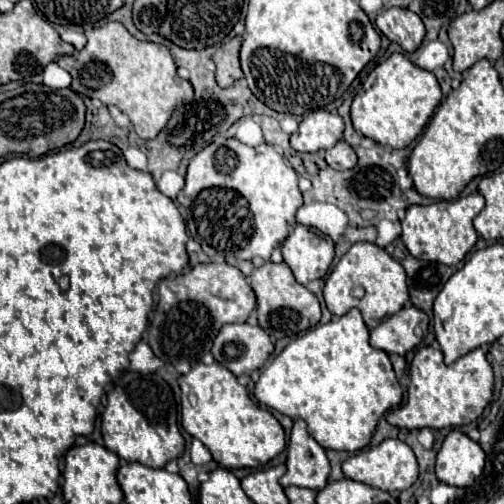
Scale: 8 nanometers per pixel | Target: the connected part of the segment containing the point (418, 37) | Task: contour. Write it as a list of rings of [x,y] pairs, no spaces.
[[[390,7],[376,17],[376,27],[406,51],[416,51],[426,35],[422,19],[410,9]]]

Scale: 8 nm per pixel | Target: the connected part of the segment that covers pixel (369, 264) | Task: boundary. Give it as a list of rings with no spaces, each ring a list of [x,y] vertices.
[[[354,243],[330,273],[324,285],[324,299],[328,309],[338,317],[348,313],[352,307],[358,307],[368,329],[374,329],[380,325],[382,319],[400,311],[410,299],[406,271],[386,253],[386,249],[374,243]]]

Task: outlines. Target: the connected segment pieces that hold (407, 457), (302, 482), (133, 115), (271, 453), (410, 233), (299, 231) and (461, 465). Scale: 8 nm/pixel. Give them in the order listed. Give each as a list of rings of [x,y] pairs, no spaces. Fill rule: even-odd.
[[[386,439],[376,447],[364,449],[352,457],[348,457],[342,465],[342,471],[348,479],[366,483],[376,489],[384,489],[388,493],[400,493],[408,489],[418,479],[418,463],[414,451],[400,439]]]
[[[304,419],[294,421],[286,467],[288,471],[280,479],[282,487],[296,485],[320,491],[328,483],[330,461],[326,457],[326,451],[308,435]]]
[[[110,21],[86,33],[88,43],[78,53],[72,87],[76,93],[98,99],[104,105],[116,105],[126,113],[140,139],[154,139],[172,117],[180,103],[192,101],[190,81],[180,79],[172,53],[166,45],[140,41],[122,23]]]
[[[196,365],[188,375],[178,379],[182,389],[182,427],[200,439],[212,453],[214,461],[226,469],[260,467],[272,461],[284,447],[286,435],[278,419],[264,407],[256,405],[248,389],[236,381],[232,371],[212,365]]]
[[[470,193],[452,201],[438,201],[430,205],[410,205],[406,209],[406,217],[402,219],[402,241],[416,259],[458,265],[478,241],[472,221],[484,209],[484,205],[486,201],[480,193]]]
[[[296,225],[284,239],[282,253],[296,281],[308,285],[328,273],[334,259],[334,241],[314,227]]]
[[[450,431],[438,451],[436,477],[452,487],[472,487],[484,471],[484,451],[468,435]]]

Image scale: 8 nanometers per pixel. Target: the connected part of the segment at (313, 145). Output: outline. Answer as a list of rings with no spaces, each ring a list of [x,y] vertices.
[[[312,111],[308,113],[300,129],[290,137],[290,145],[296,151],[320,151],[320,149],[330,149],[334,147],[344,133],[344,121],[336,113],[328,111]]]

